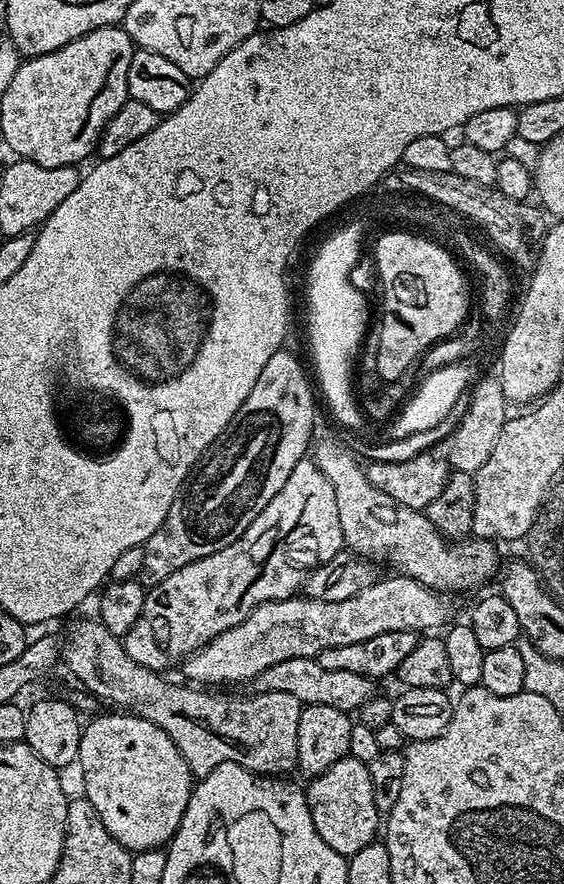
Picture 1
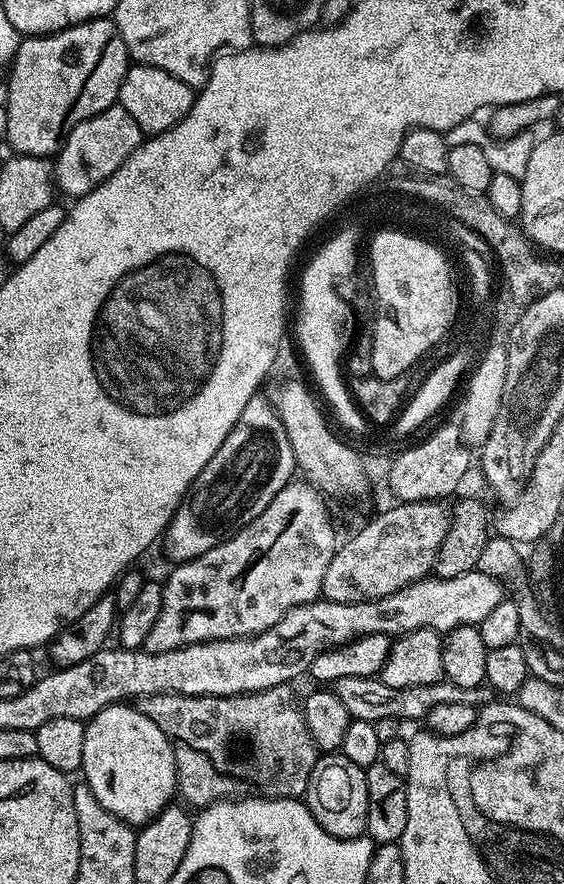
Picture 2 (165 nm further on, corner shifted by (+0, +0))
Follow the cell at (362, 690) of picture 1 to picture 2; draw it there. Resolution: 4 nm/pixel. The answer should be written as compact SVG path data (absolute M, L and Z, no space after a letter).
M376 676L338 678L334 681L334 691L338 702L342 702L342 706L346 706L351 719L370 721L378 718L394 718L401 722L407 722L407 720L423 721L436 706L442 706L444 702L462 702L463 704L483 706L494 699L492 689L487 686L479 688L454 686L446 679L439 680L430 686L395 688L394 686L386 686L386 682L382 682Z

